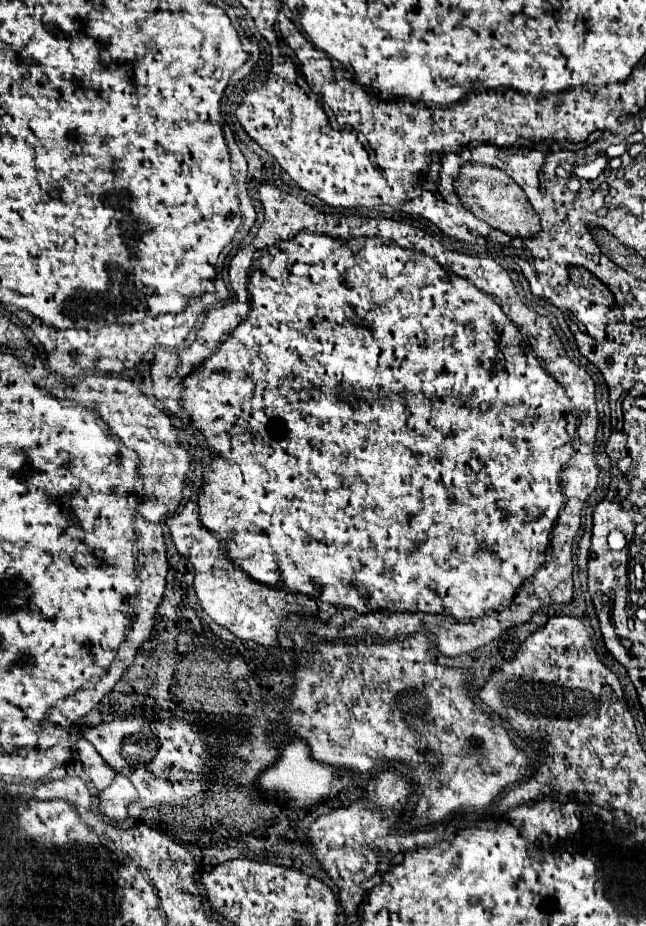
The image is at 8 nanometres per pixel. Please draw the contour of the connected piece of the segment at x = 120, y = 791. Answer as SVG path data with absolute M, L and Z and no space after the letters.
M117 775L113 785L99 793L101 813L115 821L125 821L129 817L127 807L133 801L137 801L137 789L133 789L133 783L125 775Z

